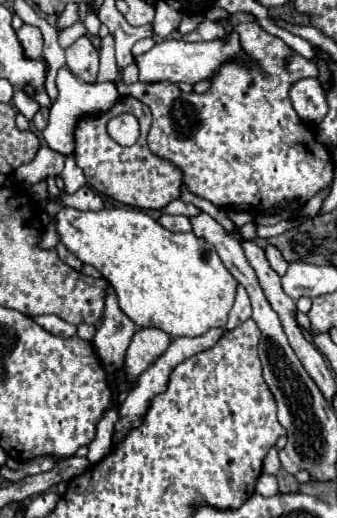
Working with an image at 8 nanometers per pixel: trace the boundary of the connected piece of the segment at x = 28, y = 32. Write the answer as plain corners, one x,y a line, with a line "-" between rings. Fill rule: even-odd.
21,25
17,29
17,35
19,35
19,41
27,53
27,57
31,59
39,59
43,55
43,37
41,37
41,31
39,27
35,25

